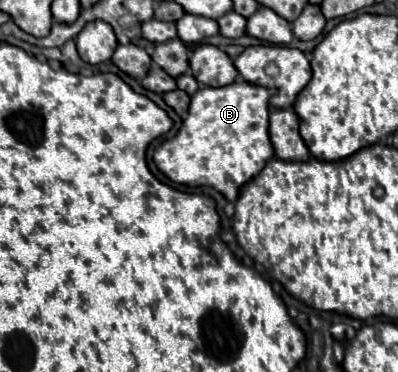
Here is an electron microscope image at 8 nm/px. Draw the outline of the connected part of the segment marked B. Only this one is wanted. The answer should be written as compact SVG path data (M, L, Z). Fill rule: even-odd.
M245 80L229 86L201 86L189 104L189 116L183 120L175 138L165 140L153 154L157 168L173 182L187 186L213 186L229 202L235 202L243 184L253 180L267 160L273 158L269 140L269 98L275 88L263 88Z

